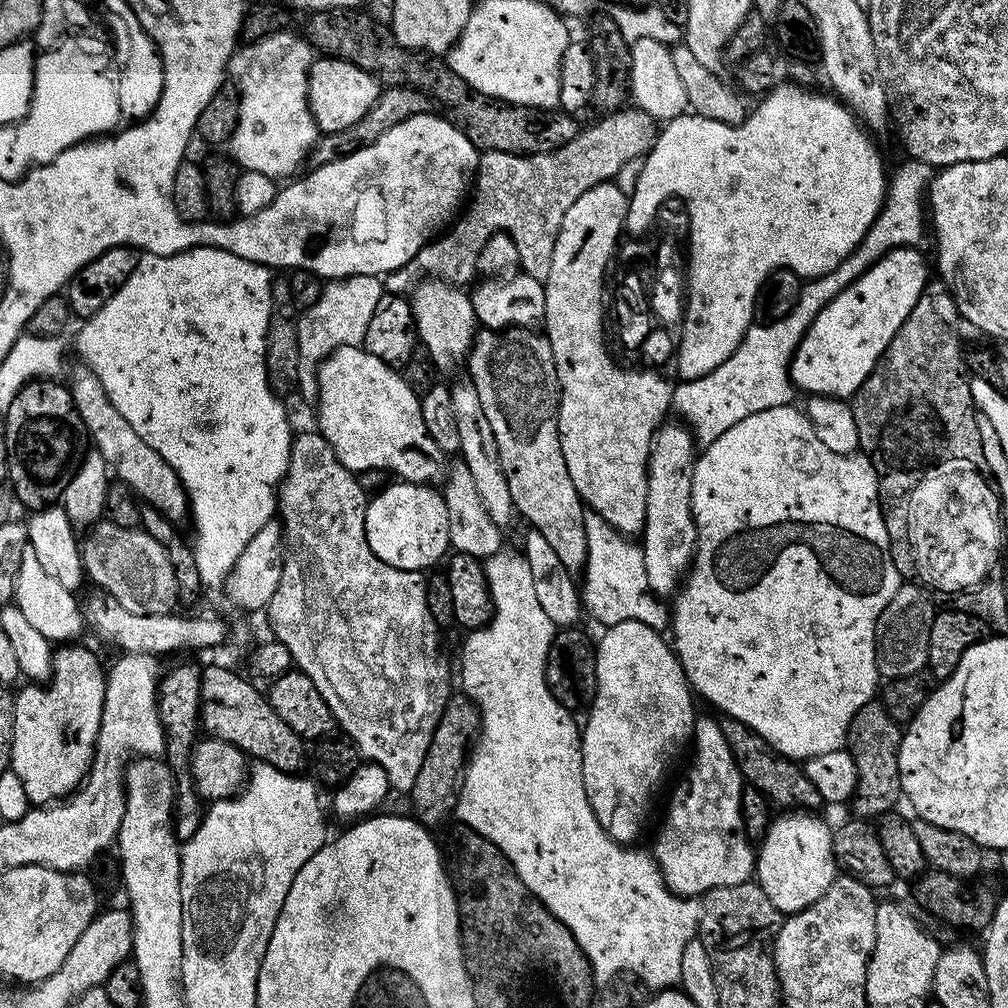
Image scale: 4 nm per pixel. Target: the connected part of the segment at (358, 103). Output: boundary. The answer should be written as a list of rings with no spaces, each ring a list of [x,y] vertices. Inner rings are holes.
[[[331,58],[313,59],[312,67],[308,71],[308,102],[310,114],[313,115],[321,133],[346,130],[346,126],[354,126],[382,91],[380,81],[376,80],[366,70],[354,66],[345,60],[333,60]]]

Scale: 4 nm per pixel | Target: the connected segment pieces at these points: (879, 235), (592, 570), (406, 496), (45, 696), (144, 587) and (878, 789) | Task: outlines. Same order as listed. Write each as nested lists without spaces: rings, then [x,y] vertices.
[[[924,166],[900,168],[891,173],[888,182],[888,195],[880,207],[880,213],[866,230],[862,242],[834,270],[824,276],[809,279],[801,287],[800,297],[790,314],[780,320],[756,322],[748,327],[738,350],[710,374],[697,380],[680,380],[672,389],[671,411],[677,412],[679,419],[690,429],[693,437],[701,445],[722,438],[730,426],[758,414],[758,410],[770,410],[770,406],[792,404],[794,385],[790,375],[792,356],[802,342],[806,330],[814,318],[846,286],[850,286],[865,270],[876,264],[888,252],[896,248],[919,245],[924,224],[916,220],[916,199],[922,196],[930,183],[930,172]]]
[[[585,515],[584,525],[586,526],[588,557],[582,569],[583,611],[587,615],[589,612],[598,623],[602,624],[601,626],[633,619],[635,622],[645,623],[656,632],[663,633],[670,624],[670,610],[648,585],[643,547],[635,539],[611,528],[598,515]]]
[[[401,480],[392,483],[396,484],[385,485],[369,499],[366,510],[367,542],[378,558],[396,569],[431,569],[451,547],[449,515],[443,493],[431,485]]]
[[[68,642],[63,646],[55,649],[52,658],[52,675],[47,683],[28,682],[25,683],[25,688],[21,692],[15,693],[16,701],[14,702],[14,734],[12,735],[12,762],[10,770],[14,774],[18,774],[18,778],[22,781],[22,786],[26,790],[26,798],[29,805],[32,806],[47,806],[53,802],[59,802],[72,795],[81,784],[84,783],[84,777],[87,776],[92,759],[96,753],[96,739],[98,738],[98,730],[102,722],[102,706],[106,698],[106,679],[105,665],[100,665],[100,660],[88,648],[83,648],[80,642]]]
[[[107,518],[91,525],[88,537],[82,540],[82,555],[84,558],[84,570],[89,581],[97,584],[101,593],[112,596],[130,614],[135,616],[167,616],[178,604],[176,579],[174,578],[174,566],[170,566],[170,558],[166,550],[148,532],[140,528],[123,528],[112,524]]]
[[[874,698],[870,702],[866,702],[866,706],[862,706],[862,710],[858,710],[858,714],[854,714],[854,722],[850,722],[850,730],[848,731],[848,743],[846,745],[847,751],[851,752],[854,762],[856,763],[856,791],[851,797],[850,805],[857,817],[860,818],[879,818],[885,812],[891,812],[897,807],[896,803],[901,803],[902,793],[900,791],[900,771],[898,770],[898,750],[900,749],[900,738],[902,735],[902,728],[899,723],[888,713],[887,706],[879,699]]]

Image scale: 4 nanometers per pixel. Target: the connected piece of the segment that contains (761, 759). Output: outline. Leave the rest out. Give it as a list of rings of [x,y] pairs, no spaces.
[[[724,716],[720,720],[720,729],[726,734],[734,762],[749,785],[757,788],[773,805],[781,804],[784,810],[816,810],[822,801],[814,782],[804,772],[797,761],[783,756],[770,742],[766,742],[750,726],[738,722],[733,716]]]

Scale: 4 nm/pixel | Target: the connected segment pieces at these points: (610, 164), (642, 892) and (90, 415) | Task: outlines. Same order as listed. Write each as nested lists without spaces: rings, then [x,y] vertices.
[[[625,106],[619,112],[601,115],[599,119],[597,124],[592,124],[589,128],[587,125],[570,142],[566,142],[566,146],[546,154],[515,156],[505,152],[480,152],[474,191],[466,207],[455,217],[450,230],[424,244],[422,250],[418,250],[418,254],[406,267],[398,269],[397,272],[388,273],[387,291],[392,294],[407,293],[423,276],[446,280],[457,286],[467,285],[467,280],[472,275],[477,275],[476,259],[483,244],[487,242],[488,236],[493,232],[504,232],[513,240],[514,245],[517,246],[519,267],[523,275],[541,282],[547,281],[550,274],[550,262],[554,262],[554,242],[562,230],[562,218],[566,218],[566,210],[570,210],[570,206],[574,206],[574,202],[578,202],[578,198],[582,198],[586,190],[599,184],[615,181],[616,175],[631,160],[639,161],[656,142],[657,121],[640,107]]]
[[[508,546],[501,547],[499,552],[495,552],[492,556],[487,557],[483,561],[484,573],[486,574],[486,582],[488,583],[488,589],[490,590],[490,598],[492,599],[492,616],[488,619],[488,623],[482,628],[471,629],[467,633],[468,636],[464,640],[464,645],[460,648],[460,680],[458,676],[458,684],[462,687],[463,695],[469,696],[470,699],[476,704],[477,708],[480,710],[480,734],[478,739],[475,741],[474,747],[470,752],[470,759],[468,762],[468,769],[466,770],[466,778],[464,779],[464,785],[460,791],[460,797],[456,803],[454,809],[455,819],[460,819],[459,823],[465,828],[473,828],[473,830],[480,836],[486,837],[490,842],[494,842],[494,846],[498,846],[498,850],[502,850],[502,854],[506,854],[506,858],[514,866],[514,870],[518,874],[518,878],[522,878],[522,882],[526,882],[526,886],[529,890],[538,897],[541,902],[548,907],[550,914],[554,914],[554,918],[558,918],[568,929],[570,934],[574,934],[574,938],[578,942],[578,946],[586,954],[588,959],[588,965],[592,967],[592,978],[597,985],[605,984],[610,978],[614,978],[614,974],[619,972],[633,972],[638,974],[638,978],[652,990],[672,990],[677,987],[680,983],[680,975],[682,974],[682,950],[686,950],[686,942],[697,939],[698,933],[700,931],[700,900],[696,898],[689,898],[687,896],[678,896],[675,892],[672,892],[668,888],[667,882],[664,880],[664,875],[660,873],[660,867],[656,864],[655,856],[651,854],[645,854],[643,856],[640,852],[635,852],[632,846],[625,846],[611,838],[608,833],[605,832],[603,826],[599,824],[598,818],[595,817],[594,810],[591,809],[591,804],[587,800],[586,786],[583,785],[583,774],[582,774],[582,756],[583,752],[580,749],[581,745],[581,729],[578,727],[578,722],[576,726],[576,720],[571,711],[567,708],[563,708],[558,702],[558,698],[554,698],[554,694],[550,690],[550,686],[546,682],[546,662],[548,661],[548,651],[552,645],[552,637],[556,635],[558,628],[552,623],[550,618],[546,618],[545,611],[542,610],[542,602],[538,602],[538,590],[534,590],[534,574],[530,574],[530,562],[523,554],[523,551],[517,550],[516,552]]]
[[[79,366],[72,372],[70,387],[72,389],[72,401],[82,418],[84,428],[88,431],[88,439],[91,447],[102,454],[102,458],[114,473],[115,479],[130,486],[137,497],[147,507],[156,508],[173,522],[189,515],[188,494],[180,483],[180,475],[172,469],[168,463],[118,414],[118,410],[108,399],[102,382],[93,374],[87,366]]]

